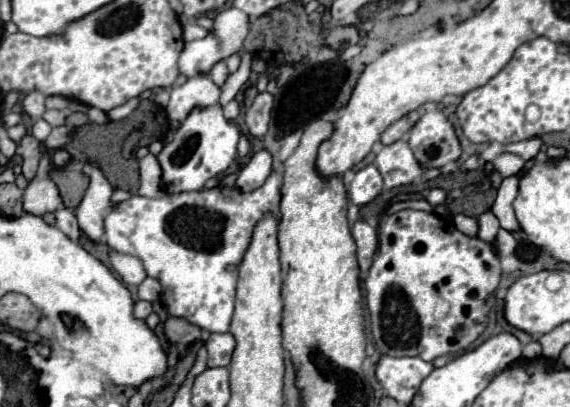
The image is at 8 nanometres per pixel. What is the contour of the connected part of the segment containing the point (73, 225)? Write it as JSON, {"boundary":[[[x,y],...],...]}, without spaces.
{"boundary":[[[61,208],[61,210],[55,212],[55,218],[57,218],[57,224],[55,224],[55,226],[57,226],[59,230],[63,230],[71,240],[79,240],[81,230],[79,230],[79,226],[77,226],[77,218],[75,218],[73,210]]]}

